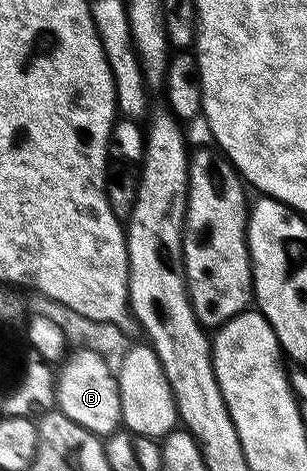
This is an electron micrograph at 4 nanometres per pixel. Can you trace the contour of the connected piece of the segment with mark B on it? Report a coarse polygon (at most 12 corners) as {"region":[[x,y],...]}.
{"region":[[77,348],[56,371],[56,409],[92,434],[122,425],[117,376]]}

